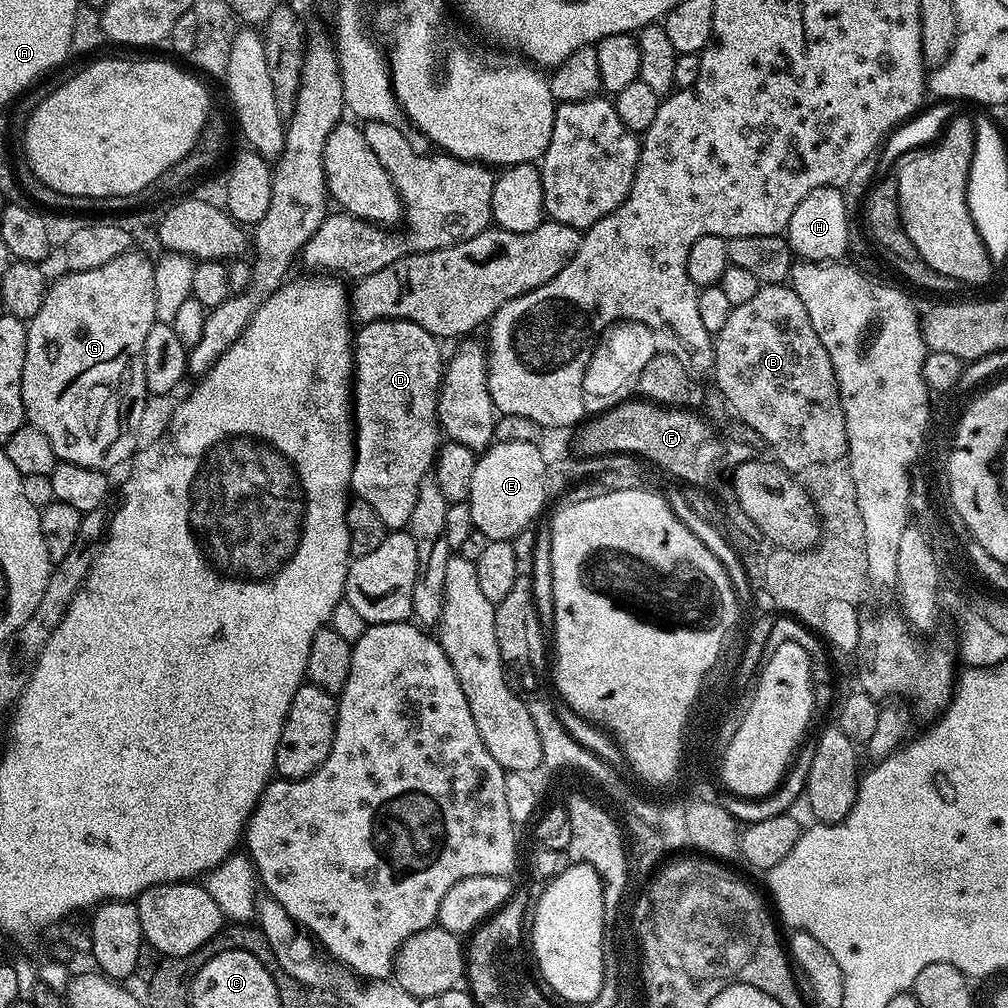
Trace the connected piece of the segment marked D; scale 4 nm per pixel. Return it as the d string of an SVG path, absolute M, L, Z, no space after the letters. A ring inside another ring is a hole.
M375 320L363 325L354 336L354 443L356 445L356 459L352 461L351 491L370 506L374 506L378 518L382 518L385 529L404 530L410 522L410 514L414 514L414 502L418 502L418 486L429 479L434 468L437 451L442 443L442 431L436 416L436 404L439 398L441 377L444 374L446 356L440 353L441 341L431 336L422 326L409 320Z

